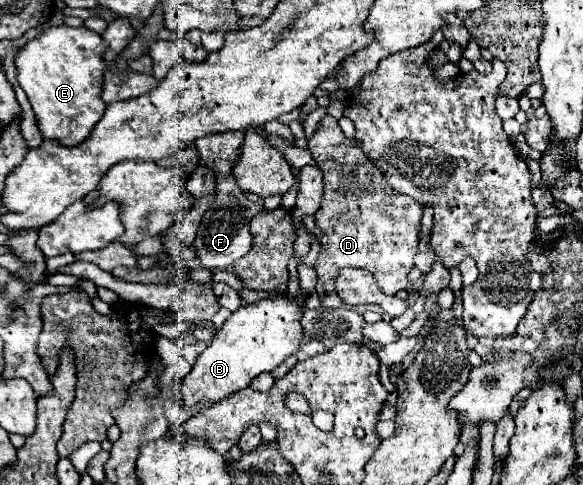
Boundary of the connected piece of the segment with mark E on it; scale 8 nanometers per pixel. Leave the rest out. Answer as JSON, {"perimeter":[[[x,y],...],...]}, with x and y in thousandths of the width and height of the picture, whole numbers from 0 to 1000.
{"perimeter":[[[144,54],[82,58],[34,103],[27,115],[31,169],[55,214],[75,289],[93,289],[103,301],[130,301],[154,280],[182,227],[182,214],[172,206],[182,103],[185,91],[175,74]]]}

